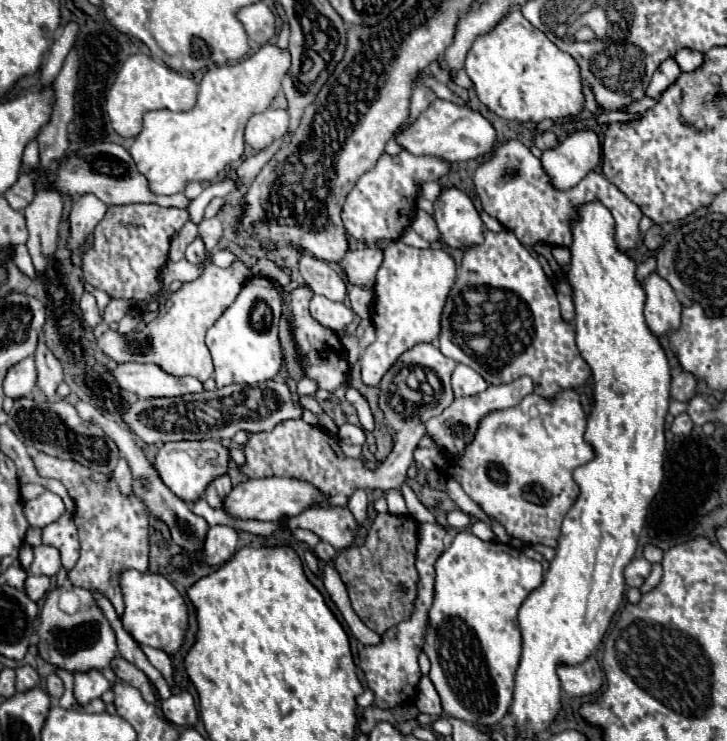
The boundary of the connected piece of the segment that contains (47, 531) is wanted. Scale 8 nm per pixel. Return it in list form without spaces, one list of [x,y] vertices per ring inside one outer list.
[[[65,513],[63,517],[59,517],[59,521],[53,521],[43,529],[43,543],[59,549],[61,563],[67,571],[75,567],[79,559],[79,539],[77,539],[77,527],[69,513]]]

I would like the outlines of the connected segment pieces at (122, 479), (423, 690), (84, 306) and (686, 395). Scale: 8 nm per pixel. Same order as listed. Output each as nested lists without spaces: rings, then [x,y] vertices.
[[[119,461],[119,465],[115,467],[115,471],[113,471],[113,477],[115,477],[115,481],[117,481],[117,485],[119,485],[119,491],[123,493],[123,495],[133,495],[133,489],[131,489],[131,471],[129,471],[129,465],[127,465],[127,461]]]
[[[423,675],[423,677],[421,677],[421,683],[419,683],[419,687],[417,687],[417,691],[419,691],[419,693],[417,693],[417,701],[415,701],[417,709],[419,709],[421,713],[429,713],[431,717],[439,717],[439,715],[443,713],[443,707],[441,707],[439,695],[437,695],[437,691],[435,691],[431,679]]]
[[[83,293],[81,295],[81,303],[79,303],[81,311],[83,311],[83,319],[87,321],[89,327],[95,327],[97,323],[101,323],[101,317],[99,317],[99,309],[97,309],[97,303],[95,303],[95,297],[91,293]]]
[[[683,371],[675,375],[671,381],[671,397],[687,403],[695,395],[695,385],[697,385],[697,379],[691,373]]]

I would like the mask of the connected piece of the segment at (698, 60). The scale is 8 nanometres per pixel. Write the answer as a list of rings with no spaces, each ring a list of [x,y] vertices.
[[[681,49],[675,55],[675,61],[679,63],[681,71],[695,71],[695,69],[699,69],[703,65],[703,53],[693,51],[693,49]]]

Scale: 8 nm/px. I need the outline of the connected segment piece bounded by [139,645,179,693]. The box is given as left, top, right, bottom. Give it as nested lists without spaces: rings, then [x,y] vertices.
[[[139,645],[139,647],[143,649],[143,653],[145,653],[147,659],[151,661],[151,665],[153,665],[155,669],[159,669],[159,671],[163,673],[163,677],[169,681],[169,685],[173,687],[173,693],[179,693],[179,689],[175,687],[173,677],[171,677],[173,669],[171,669],[171,659],[169,659],[169,655],[163,653],[161,649],[151,649],[151,647],[147,647],[147,645]]]

